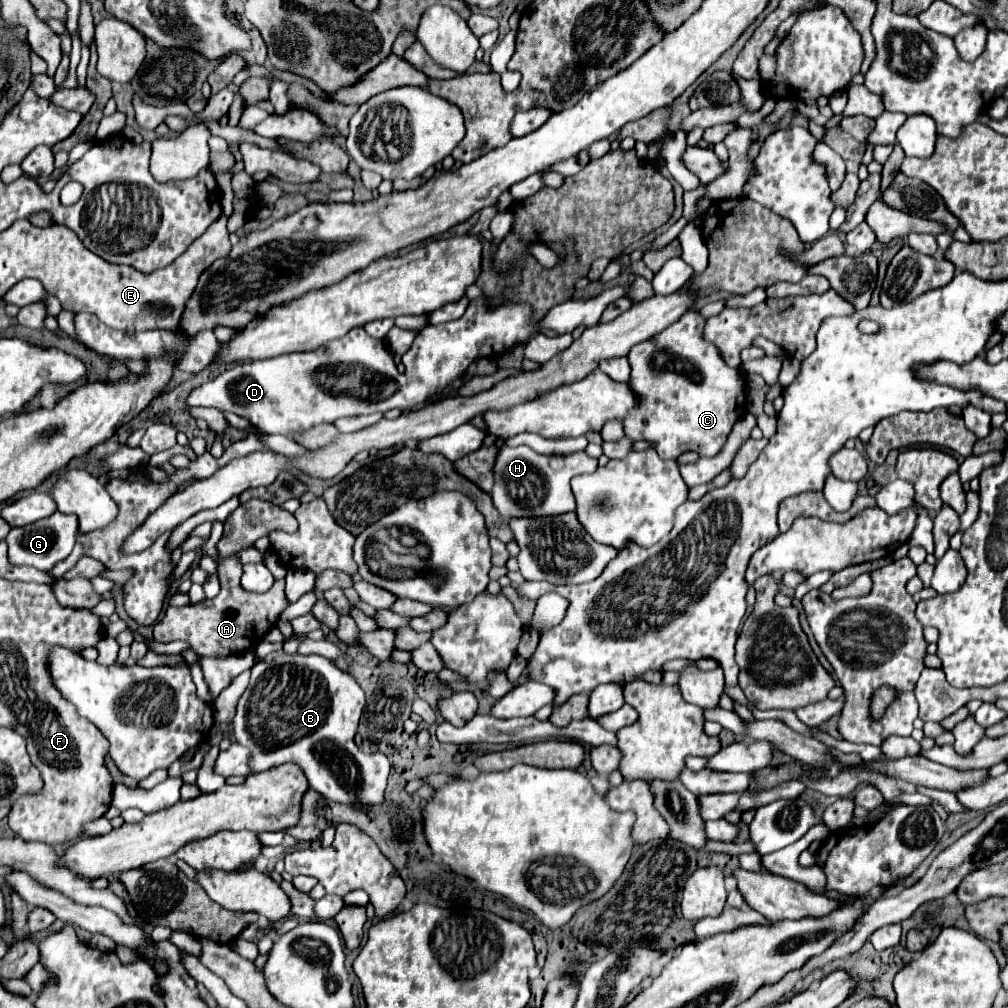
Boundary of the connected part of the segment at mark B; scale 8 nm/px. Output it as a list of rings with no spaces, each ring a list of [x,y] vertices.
[[[291,654],[285,658],[285,664],[267,664],[259,660],[251,668],[251,682],[243,692],[237,716],[233,720],[233,734],[237,744],[249,748],[249,768],[251,772],[263,772],[279,764],[299,764],[303,774],[309,780],[309,786],[317,790],[321,796],[343,802],[343,804],[381,804],[383,792],[387,786],[387,776],[391,770],[389,758],[387,760],[357,760],[359,750],[353,742],[357,732],[363,708],[365,708],[365,692],[357,684],[357,680],[349,674],[339,670],[331,660],[323,656],[303,656]]]

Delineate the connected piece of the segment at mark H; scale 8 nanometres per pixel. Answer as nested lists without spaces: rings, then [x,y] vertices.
[[[501,446],[495,462],[495,486],[491,492],[493,504],[503,518],[513,516],[557,516],[575,510],[575,494],[571,492],[571,478],[585,472],[595,472],[597,460],[585,452],[569,456],[543,456],[527,446]]]

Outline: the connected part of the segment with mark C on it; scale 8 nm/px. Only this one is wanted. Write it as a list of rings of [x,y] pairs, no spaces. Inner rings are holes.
[[[689,310],[651,340],[635,344],[627,356],[631,364],[629,384],[639,394],[641,404],[625,416],[625,436],[653,442],[665,460],[675,460],[687,450],[695,450],[699,456],[717,456],[747,408],[743,372],[723,364],[719,348],[703,340],[705,322],[707,318],[699,310]],[[657,352],[667,352],[669,358],[663,362]]]

